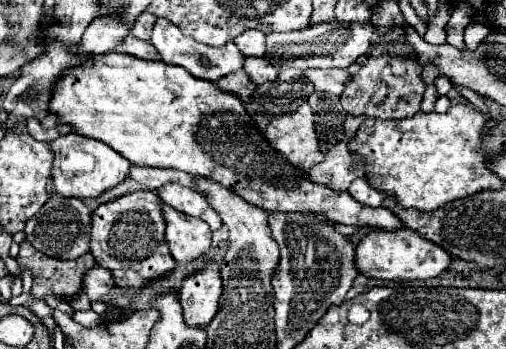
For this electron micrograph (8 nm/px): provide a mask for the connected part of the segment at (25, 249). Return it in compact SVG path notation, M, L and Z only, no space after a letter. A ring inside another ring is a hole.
M24 240L20 244L18 264L32 270L34 274L32 294L36 298L44 298L48 294L56 296L78 294L78 290L82 290L84 272L96 262L90 256L90 252L88 256L80 256L78 260L54 260L48 256L40 256L40 252L34 246L30 246L28 240Z

